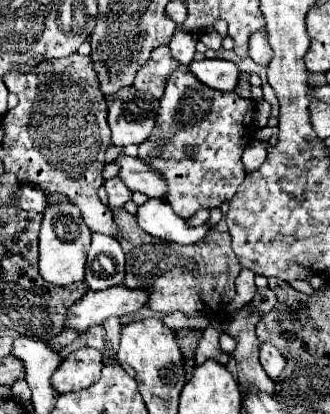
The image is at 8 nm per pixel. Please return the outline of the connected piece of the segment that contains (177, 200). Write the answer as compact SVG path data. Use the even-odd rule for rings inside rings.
M179 66L167 80L165 84L165 94L159 98L159 110L157 110L157 120L153 134L139 144L139 158L159 170L167 184L169 184L169 194L167 202L173 206L175 214L181 218L191 218L197 210L213 210L219 208L223 202L229 202L239 184L245 178L245 168L241 164L241 154L251 142L251 132L253 132L253 112L255 112L255 102L249 98L241 98L235 92L217 92L213 88L205 88L197 78L193 78L193 72L189 72L189 66ZM185 146L197 146L197 156L187 158L185 156Z

